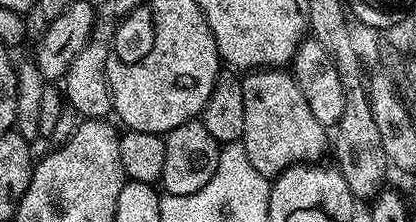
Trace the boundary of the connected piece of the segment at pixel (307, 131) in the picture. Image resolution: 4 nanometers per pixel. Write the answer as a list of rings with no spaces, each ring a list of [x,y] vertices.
[[[264,67],[249,72],[240,86],[246,103],[242,143],[246,147],[246,155],[250,155],[250,163],[258,167],[263,177],[272,179],[292,165],[316,163],[323,158],[320,156],[324,153],[324,144],[329,144],[329,134],[325,125],[314,119],[310,103],[306,103],[306,95],[302,95],[291,72],[280,67]]]

